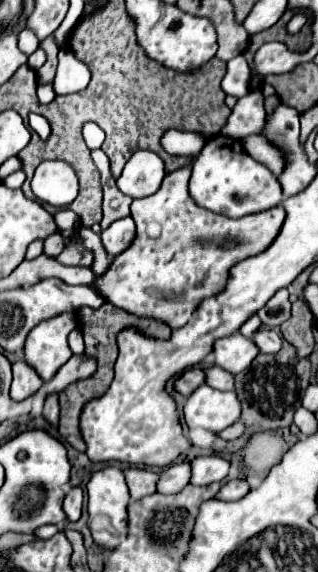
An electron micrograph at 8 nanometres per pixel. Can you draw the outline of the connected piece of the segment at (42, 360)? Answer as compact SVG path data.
M62 313L46 322L40 322L26 338L24 362L28 362L38 376L48 382L64 362L70 360L68 334L76 328L76 314Z

